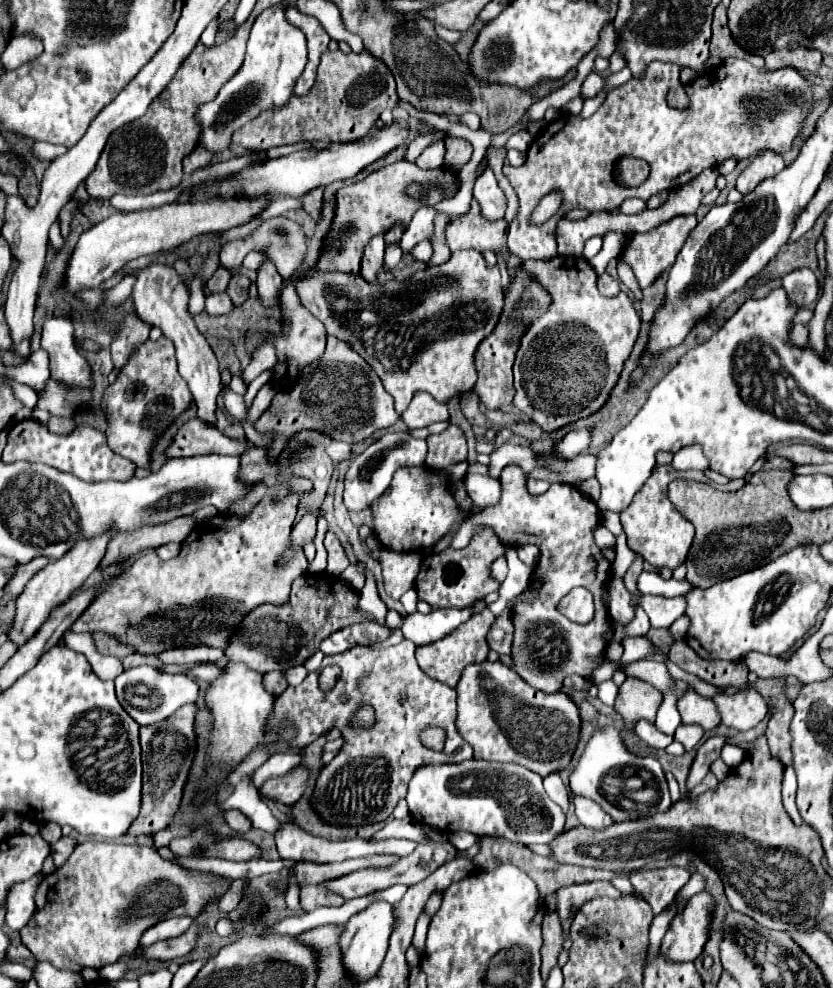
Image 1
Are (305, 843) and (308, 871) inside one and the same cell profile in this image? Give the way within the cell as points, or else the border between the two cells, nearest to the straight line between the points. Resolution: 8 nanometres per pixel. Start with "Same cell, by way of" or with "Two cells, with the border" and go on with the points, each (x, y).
Two cells, with the border (297, 863), (301, 861), (308, 861), (317, 862), (318, 864), (327, 864), (345, 862), (349, 859), (365, 858), (366, 856), (387, 855)

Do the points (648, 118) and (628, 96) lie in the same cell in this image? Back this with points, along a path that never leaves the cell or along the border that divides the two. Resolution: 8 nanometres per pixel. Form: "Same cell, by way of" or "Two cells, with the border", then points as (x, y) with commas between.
Same cell, by way of (635, 105)

